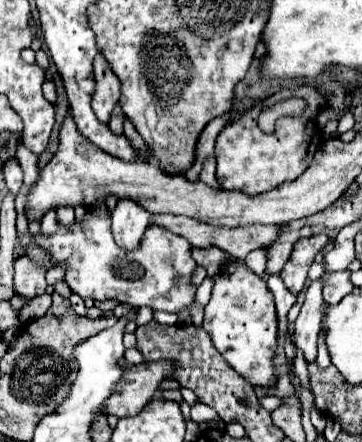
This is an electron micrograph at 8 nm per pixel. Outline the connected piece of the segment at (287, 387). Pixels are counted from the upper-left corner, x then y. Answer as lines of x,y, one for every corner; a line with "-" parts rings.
289,369
281,378
279,378
279,383
276,384
273,388
267,387
254,387
254,391
258,398
266,395
274,395
279,398
284,398
291,394
295,394
293,385
291,384
291,379
289,378

